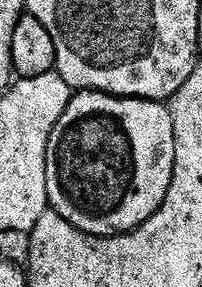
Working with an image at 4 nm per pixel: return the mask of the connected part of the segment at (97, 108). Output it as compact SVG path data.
M84 90L72 97L69 108L65 108L61 120L57 120L53 128L53 136L49 136L45 168L47 201L50 209L73 224L73 228L89 236L112 238L145 224L163 207L174 171L173 116L164 103Z

